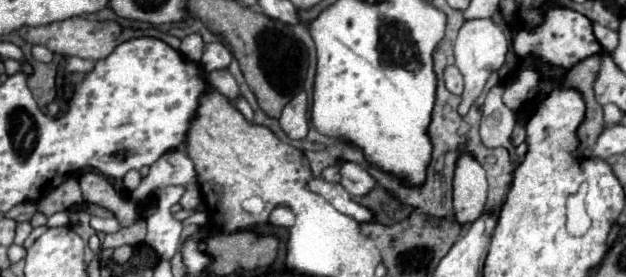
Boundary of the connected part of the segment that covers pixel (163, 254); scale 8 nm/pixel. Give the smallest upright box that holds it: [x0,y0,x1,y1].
[146,186,184,260]

